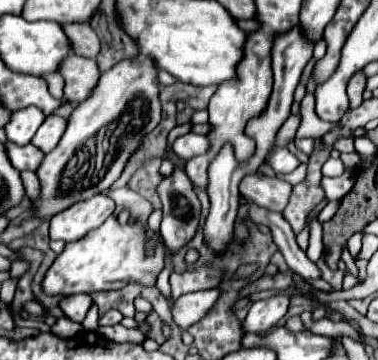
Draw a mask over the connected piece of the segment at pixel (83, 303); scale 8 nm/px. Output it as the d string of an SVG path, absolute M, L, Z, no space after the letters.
M72 294L72 296L64 296L58 306L64 312L64 316L68 316L72 322L82 322L88 308L92 306L92 300L88 294Z

